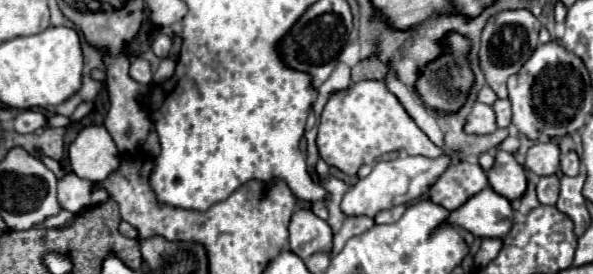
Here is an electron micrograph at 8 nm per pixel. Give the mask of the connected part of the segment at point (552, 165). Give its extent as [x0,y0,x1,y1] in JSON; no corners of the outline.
[525,143,559,175]

